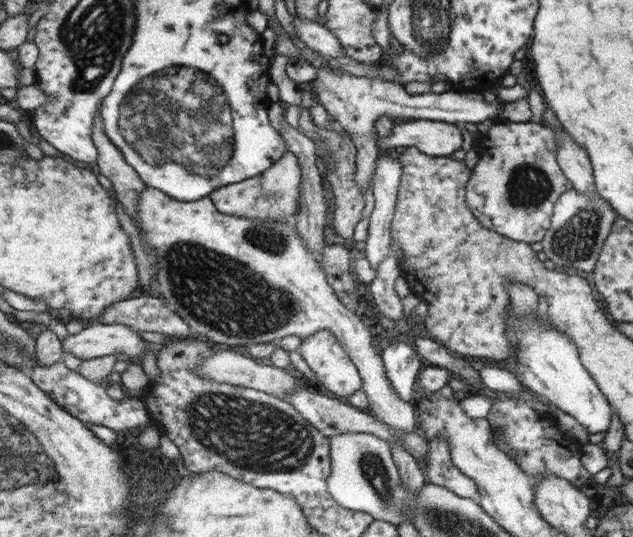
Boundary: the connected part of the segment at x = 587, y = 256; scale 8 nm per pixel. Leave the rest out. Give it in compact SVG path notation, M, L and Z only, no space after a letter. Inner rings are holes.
M568 190L556 202L551 228L541 241L542 250L555 265L591 272L597 264L603 243L611 232L615 219L614 209L598 193L589 198L587 193Z

